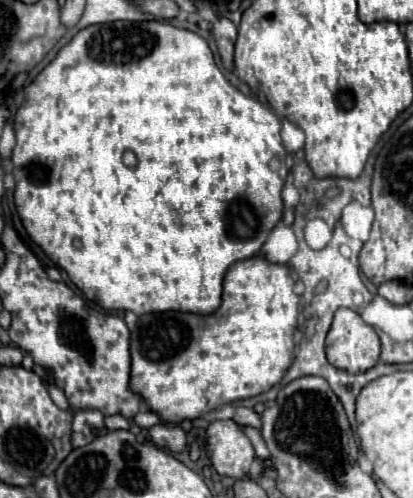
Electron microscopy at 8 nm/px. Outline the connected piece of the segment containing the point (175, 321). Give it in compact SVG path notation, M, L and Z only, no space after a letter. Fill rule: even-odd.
M254 256L248 260L238 260L230 266L230 270L224 278L222 304L216 312L212 312L208 316L188 314L188 312L154 312L154 314L144 314L138 318L136 328L130 334L130 388L134 388L134 392L142 392L142 400L146 402L146 406L154 414L158 414L158 418L166 424L180 424L182 420L196 420L212 410L218 410L224 404L258 396L262 392L268 392L274 384L278 384L284 378L286 370L290 368L292 352L294 352L296 322L298 322L298 296L294 294L294 280L292 280L288 268L282 264L270 264L260 256Z

